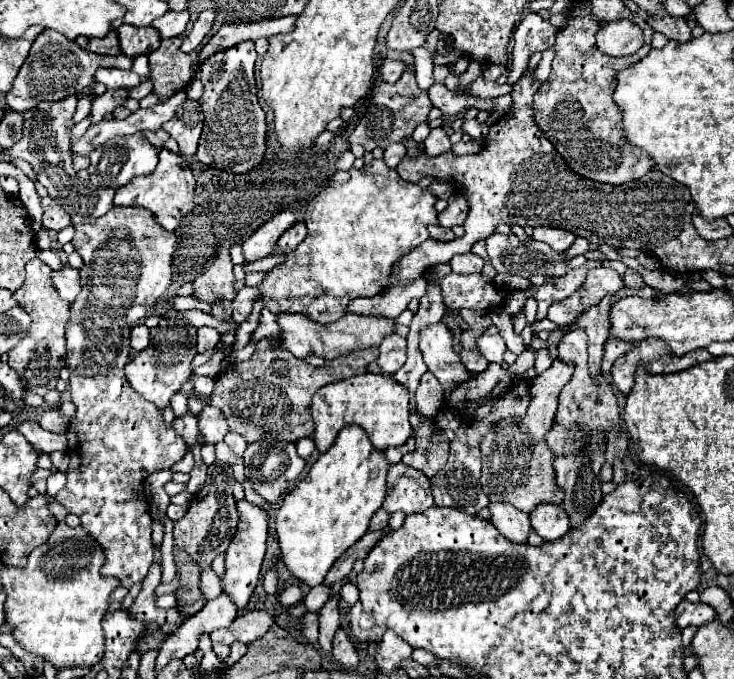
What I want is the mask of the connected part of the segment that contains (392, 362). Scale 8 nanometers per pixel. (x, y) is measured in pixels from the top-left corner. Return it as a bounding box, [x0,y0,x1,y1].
[378,334,406,372]

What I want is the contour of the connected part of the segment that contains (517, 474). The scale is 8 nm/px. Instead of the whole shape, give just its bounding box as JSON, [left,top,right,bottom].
[480,360,574,512]

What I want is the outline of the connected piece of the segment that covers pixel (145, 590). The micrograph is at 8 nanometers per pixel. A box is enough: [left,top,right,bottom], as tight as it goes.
[130,548,180,626]

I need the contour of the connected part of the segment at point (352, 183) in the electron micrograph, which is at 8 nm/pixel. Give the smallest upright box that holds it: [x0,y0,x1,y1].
[232,160,438,327]

